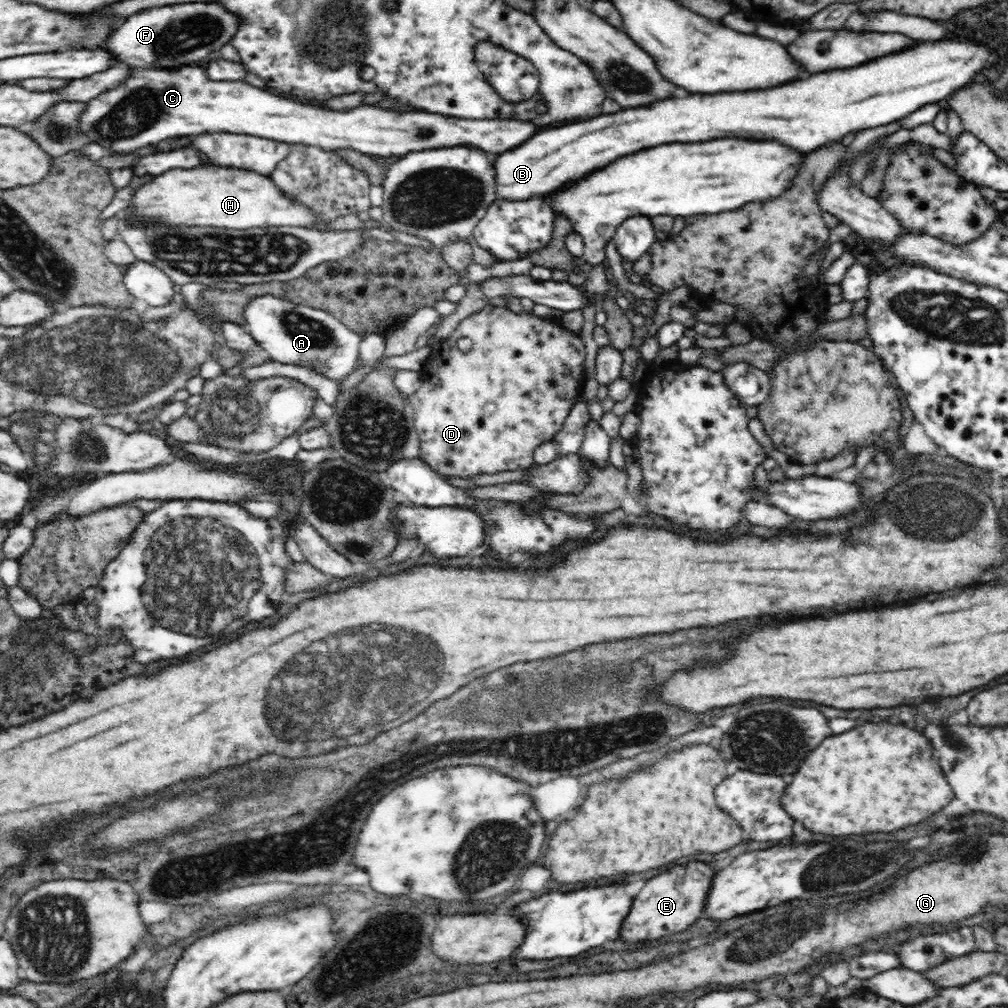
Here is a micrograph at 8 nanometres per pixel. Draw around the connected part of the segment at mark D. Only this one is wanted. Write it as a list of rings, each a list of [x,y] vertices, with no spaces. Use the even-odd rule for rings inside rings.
[[[488,303],[479,312],[456,324],[448,336],[432,346],[420,372],[424,386],[406,396],[420,439],[419,458],[443,477],[469,479],[478,474],[528,469],[536,448],[552,441],[562,430],[584,378],[584,360],[585,350],[574,348],[574,334],[562,330],[556,320],[542,320],[532,312],[516,314],[500,304],[496,307]],[[465,336],[472,340],[472,347],[463,352],[456,346],[456,340]]]

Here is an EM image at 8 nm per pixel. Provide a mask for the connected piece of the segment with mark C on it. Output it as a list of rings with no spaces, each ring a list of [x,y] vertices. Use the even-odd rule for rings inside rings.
[[[182,65],[174,69],[150,70],[131,68],[134,73],[118,87],[110,88],[102,95],[90,100],[77,117],[80,141],[99,144],[104,151],[130,153],[140,148],[154,146],[164,138],[202,133],[240,133],[260,136],[288,145],[316,146],[326,151],[356,150],[367,156],[392,161],[408,152],[453,147],[475,147],[484,152],[504,152],[524,144],[541,128],[532,121],[506,119],[465,119],[457,116],[433,115],[428,112],[400,112],[396,109],[381,109],[375,105],[361,104],[350,110],[333,110],[320,105],[296,101],[282,94],[270,93],[254,87],[244,80],[210,80],[202,67]]]

